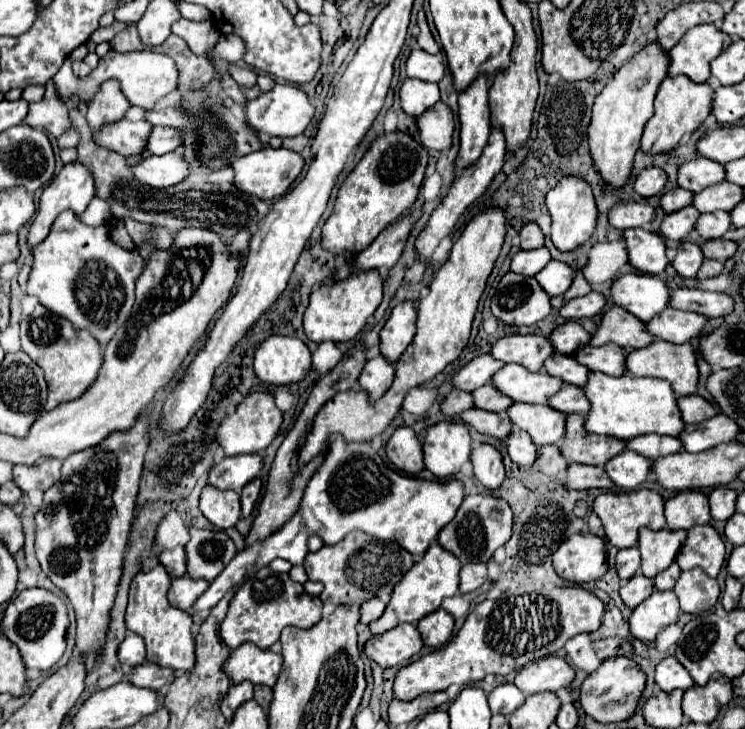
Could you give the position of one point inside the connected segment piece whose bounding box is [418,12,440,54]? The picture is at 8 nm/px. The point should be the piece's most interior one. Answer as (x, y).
(425, 41)

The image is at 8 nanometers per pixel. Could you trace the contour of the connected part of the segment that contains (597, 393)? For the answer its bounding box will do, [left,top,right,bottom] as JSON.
[584,372,684,440]

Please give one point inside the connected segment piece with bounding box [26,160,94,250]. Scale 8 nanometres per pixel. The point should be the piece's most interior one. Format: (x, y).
(72, 189)

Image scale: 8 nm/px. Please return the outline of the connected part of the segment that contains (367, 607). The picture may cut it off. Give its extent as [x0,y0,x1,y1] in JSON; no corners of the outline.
[360,598,386,626]

